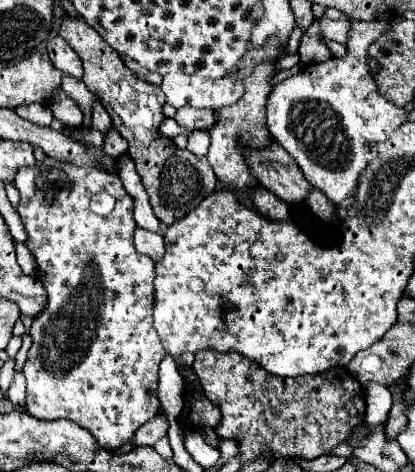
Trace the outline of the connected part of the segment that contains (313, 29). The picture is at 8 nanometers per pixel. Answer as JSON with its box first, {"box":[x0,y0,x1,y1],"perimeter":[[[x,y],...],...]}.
{"box":[299,20,333,64],"perimeter":[[[317,20],[307,28],[307,34],[303,36],[301,46],[299,46],[299,54],[301,54],[301,62],[303,64],[323,62],[323,60],[333,56],[331,50],[321,42],[321,32],[319,32]]]}

